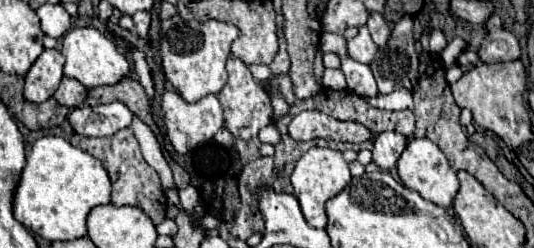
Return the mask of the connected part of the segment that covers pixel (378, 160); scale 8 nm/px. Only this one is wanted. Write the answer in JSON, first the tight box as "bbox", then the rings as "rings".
{"bbox":[373,132,407,170],"rings":[[[381,132],[375,138],[375,148],[373,148],[373,162],[381,170],[391,170],[395,168],[401,152],[407,146],[407,138],[399,132]]]}

